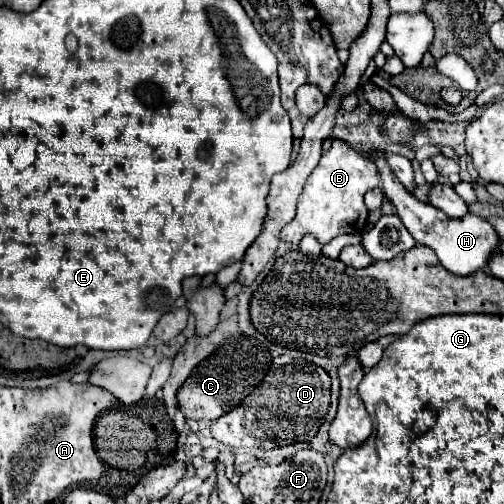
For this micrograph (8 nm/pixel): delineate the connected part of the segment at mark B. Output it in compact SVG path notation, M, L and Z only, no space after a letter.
M325 138L323 156L313 174L307 178L305 188L297 202L295 218L281 230L281 242L287 244L289 250L299 248L303 236L311 234L321 246L339 234L361 234L367 228L367 206L363 196L369 188L377 188L381 182L377 168L359 152L355 152L341 138Z

